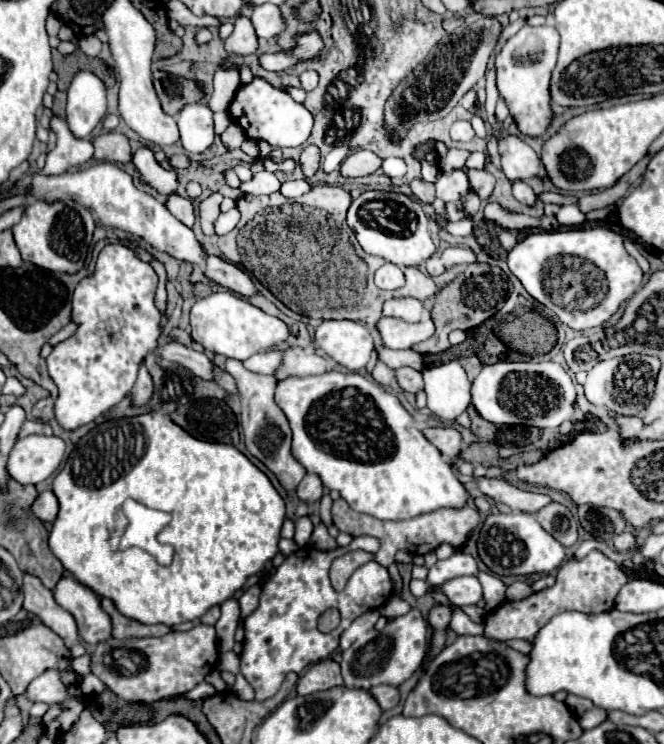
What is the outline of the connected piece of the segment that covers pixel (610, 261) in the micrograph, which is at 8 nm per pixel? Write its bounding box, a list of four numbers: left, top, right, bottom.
[507,226,643,330]

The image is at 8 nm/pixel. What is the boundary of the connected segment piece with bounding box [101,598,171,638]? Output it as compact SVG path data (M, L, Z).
M103 598L103 610L111 616L113 620L113 636L115 638L145 638L145 636L165 636L171 632L169 626L165 624L155 624L155 626L147 626L147 624L141 624L137 620L131 620L127 616L123 616L115 604L109 600L109 598Z

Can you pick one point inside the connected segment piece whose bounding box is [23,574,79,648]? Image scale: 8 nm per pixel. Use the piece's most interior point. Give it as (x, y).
(39, 600)

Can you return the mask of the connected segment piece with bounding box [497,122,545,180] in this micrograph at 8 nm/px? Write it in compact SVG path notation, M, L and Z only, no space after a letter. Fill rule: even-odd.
M501 122L503 138L497 140L499 146L499 158L503 174L509 180L523 180L523 178L545 178L545 170L541 170L541 158L539 154L521 138L511 134Z

